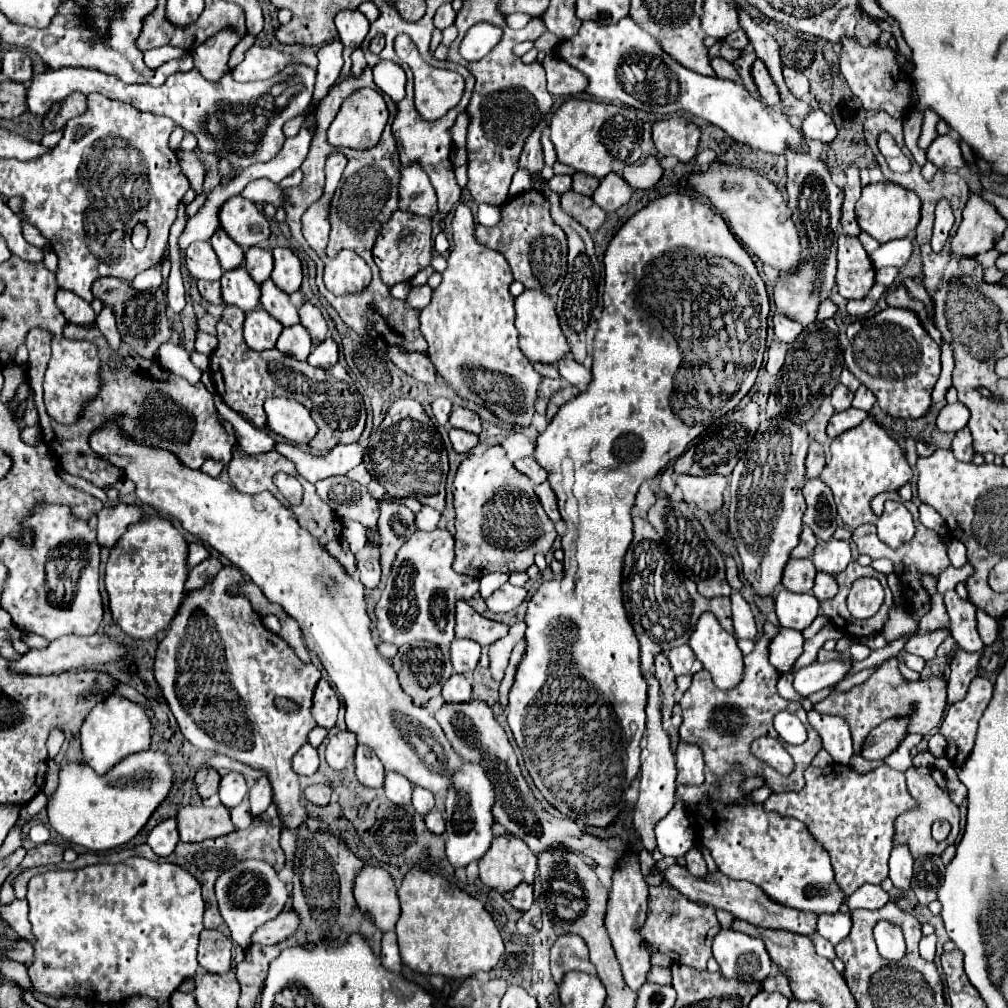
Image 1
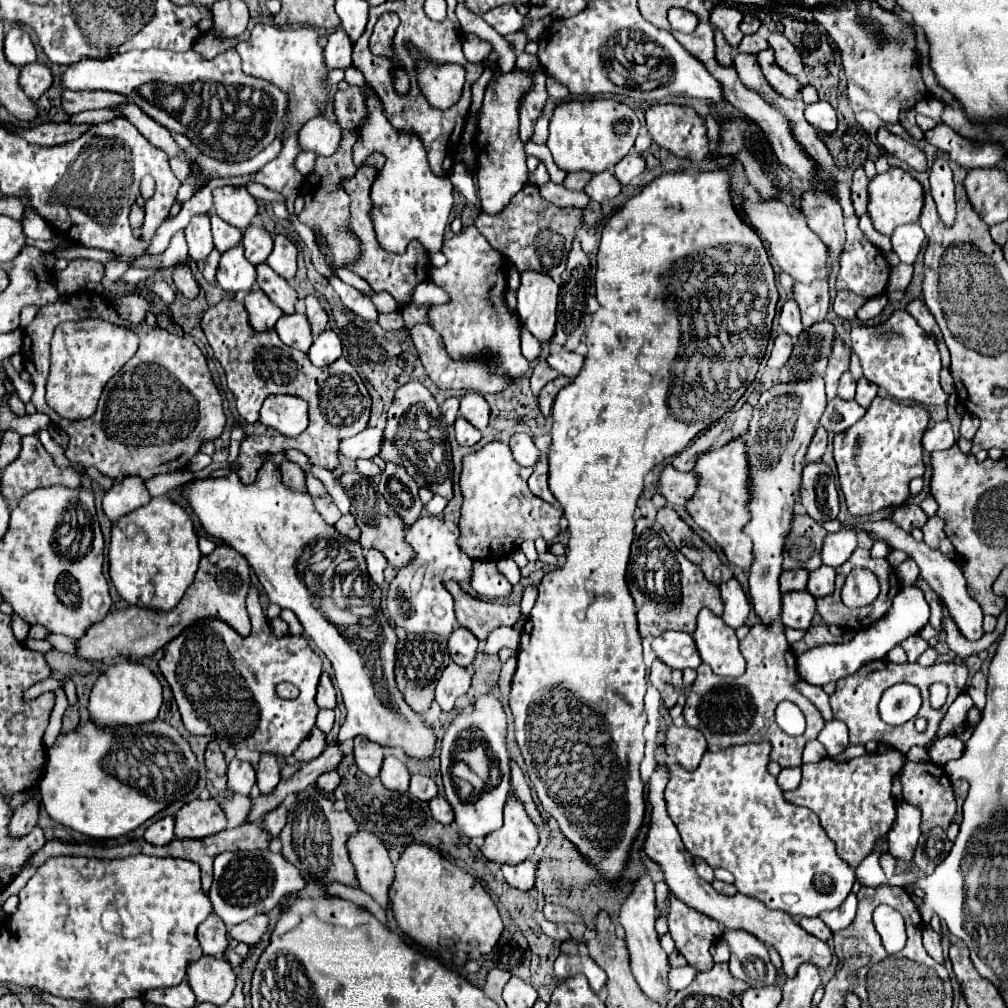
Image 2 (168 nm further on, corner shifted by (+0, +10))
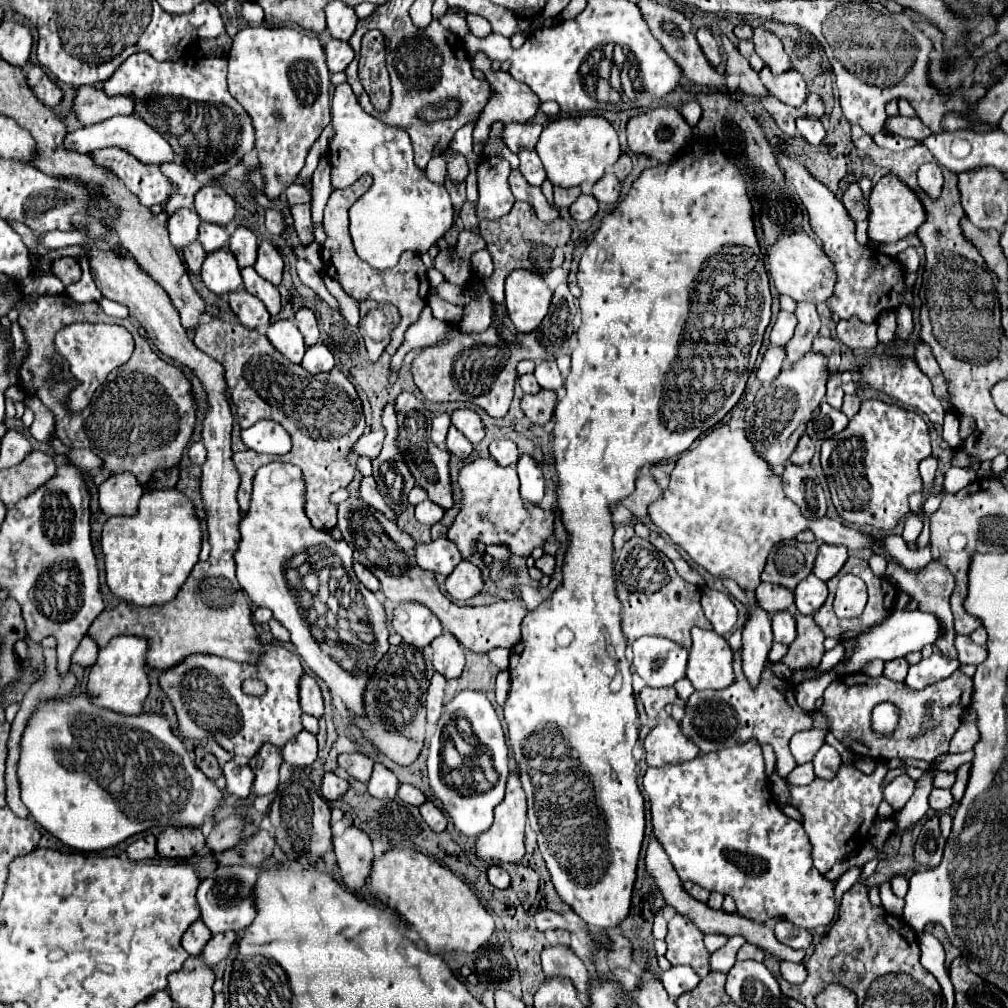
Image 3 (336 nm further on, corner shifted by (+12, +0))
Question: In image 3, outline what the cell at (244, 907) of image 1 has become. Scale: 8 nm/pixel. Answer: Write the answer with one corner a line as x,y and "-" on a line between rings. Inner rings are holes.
249,864
241,866
223,866
217,868
209,878
205,878
197,890
197,902
201,908
201,920
205,926
217,934
225,930
241,932
245,930
253,918
255,918
255,906
253,906
253,886
257,880
257,868

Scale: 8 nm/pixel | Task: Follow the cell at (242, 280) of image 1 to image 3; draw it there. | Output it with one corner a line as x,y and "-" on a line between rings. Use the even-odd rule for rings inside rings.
221,248
213,254
207,254
201,266
201,278
205,286
215,294
229,294
243,284
239,266
229,248

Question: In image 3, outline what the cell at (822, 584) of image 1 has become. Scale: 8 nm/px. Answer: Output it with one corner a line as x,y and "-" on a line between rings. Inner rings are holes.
809,574
795,588
795,606
801,614
815,614
821,604
827,600
827,584
817,576

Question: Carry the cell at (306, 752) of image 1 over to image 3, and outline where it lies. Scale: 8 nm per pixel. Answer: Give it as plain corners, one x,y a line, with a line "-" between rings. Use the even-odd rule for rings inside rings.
301,730
283,746
283,760
291,766
313,764
317,760
317,738
311,732

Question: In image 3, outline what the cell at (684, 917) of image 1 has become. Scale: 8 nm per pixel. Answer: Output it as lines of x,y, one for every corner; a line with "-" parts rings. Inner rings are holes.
675,914
669,920
669,934
665,938
667,954
665,958
677,966
685,964
691,966
701,978
705,978
709,968
709,950
703,946
703,932
685,916

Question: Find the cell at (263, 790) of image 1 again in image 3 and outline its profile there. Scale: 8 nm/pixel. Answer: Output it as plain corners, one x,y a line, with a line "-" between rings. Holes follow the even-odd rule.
263,744
259,752
249,760
249,766
255,772
255,782
253,782
255,796
265,796
277,790
281,764
283,764
281,748
273,744

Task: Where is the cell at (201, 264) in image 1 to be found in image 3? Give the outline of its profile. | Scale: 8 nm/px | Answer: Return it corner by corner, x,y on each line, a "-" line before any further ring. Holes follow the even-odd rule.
177,210
171,218
169,218
169,236
175,248
183,248
187,244
191,244
193,240
197,240
197,228
199,228
201,220
197,218
195,210

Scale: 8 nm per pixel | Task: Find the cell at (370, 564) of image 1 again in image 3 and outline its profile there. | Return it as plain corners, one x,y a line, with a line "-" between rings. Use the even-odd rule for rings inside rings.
353,562
353,570
355,570
355,574
357,574
357,578
359,578
359,582
361,584
365,584
371,592
377,592
379,590
379,580
363,566
363,564
359,564
359,562

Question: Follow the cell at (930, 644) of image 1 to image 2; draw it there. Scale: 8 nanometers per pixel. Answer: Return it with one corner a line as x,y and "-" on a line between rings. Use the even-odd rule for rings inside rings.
909,636
909,640
901,642
901,648
907,652
909,662
915,662
919,658
919,654
923,654
929,648
929,642
923,640
921,636

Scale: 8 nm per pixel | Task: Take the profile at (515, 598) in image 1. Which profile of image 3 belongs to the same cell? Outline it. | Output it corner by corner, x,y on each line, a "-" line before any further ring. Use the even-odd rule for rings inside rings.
459,562
455,570
445,578
445,590
455,600
467,600
479,594
483,588
481,570
471,562

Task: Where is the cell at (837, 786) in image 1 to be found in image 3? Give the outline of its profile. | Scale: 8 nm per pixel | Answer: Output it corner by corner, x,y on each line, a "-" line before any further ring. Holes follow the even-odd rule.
879,764
873,774
863,774
855,766
841,766
837,778
821,780
815,778
807,786
791,786
791,804
803,814
803,828
811,842
813,866
823,874
831,866
851,854
861,850
869,840
869,830
875,822
877,808
883,800
881,782
887,774
887,766

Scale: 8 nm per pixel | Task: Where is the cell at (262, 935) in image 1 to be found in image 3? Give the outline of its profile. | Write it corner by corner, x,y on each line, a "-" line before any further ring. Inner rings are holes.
221,932
221,934
213,934
211,936
211,940
203,946
203,950
201,950
201,958
209,964
209,966
213,966
213,964
217,964
217,962
221,962
221,960
225,960
227,958
227,954
229,954
229,948
231,948
231,944
235,942
235,932

